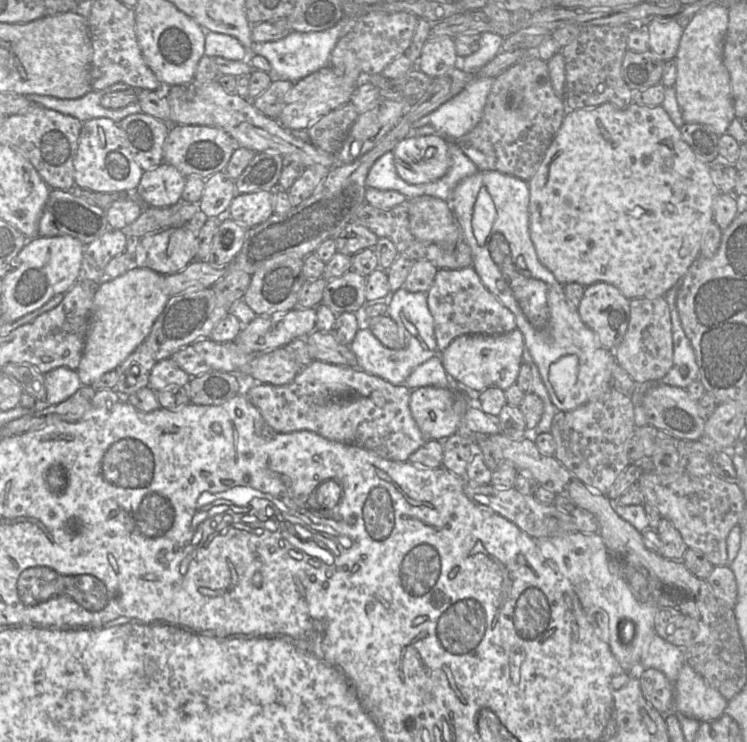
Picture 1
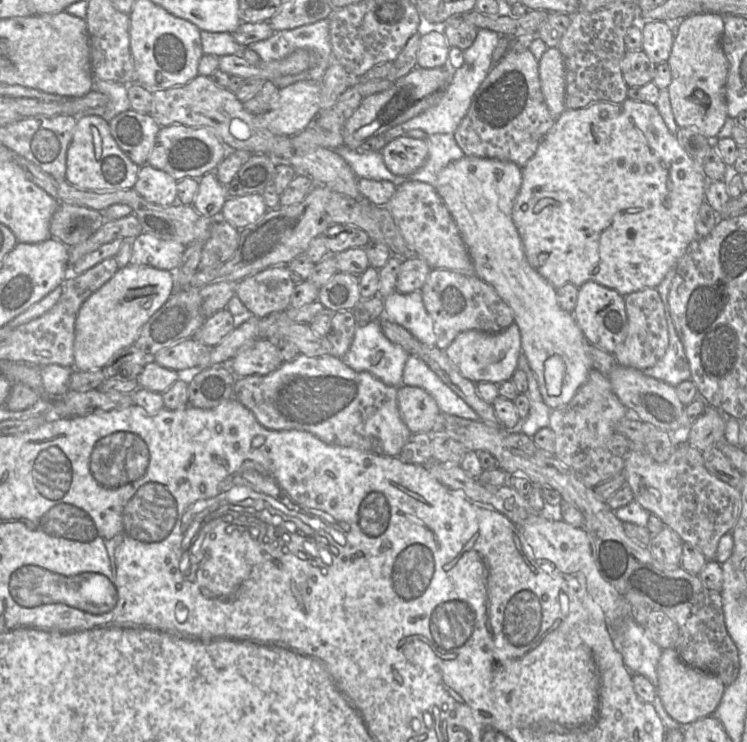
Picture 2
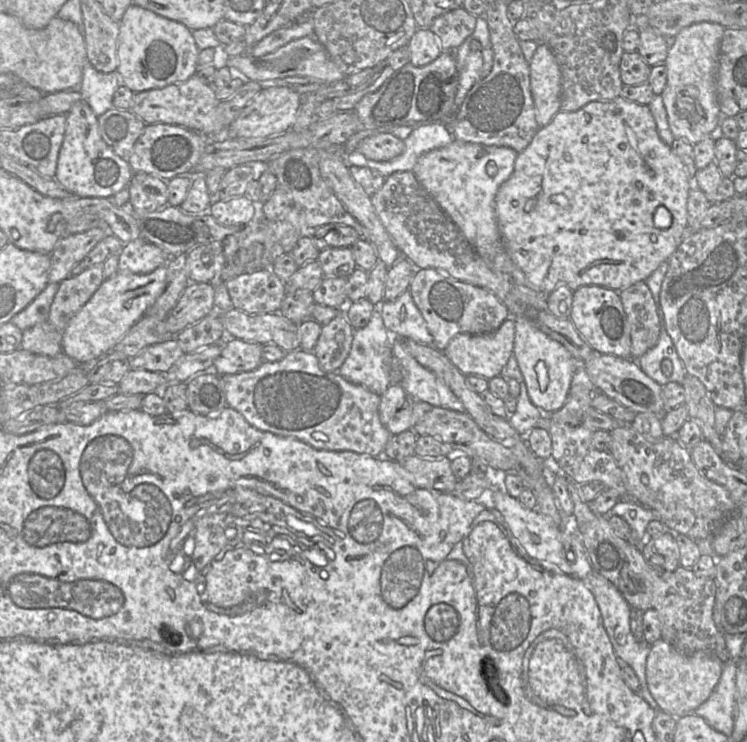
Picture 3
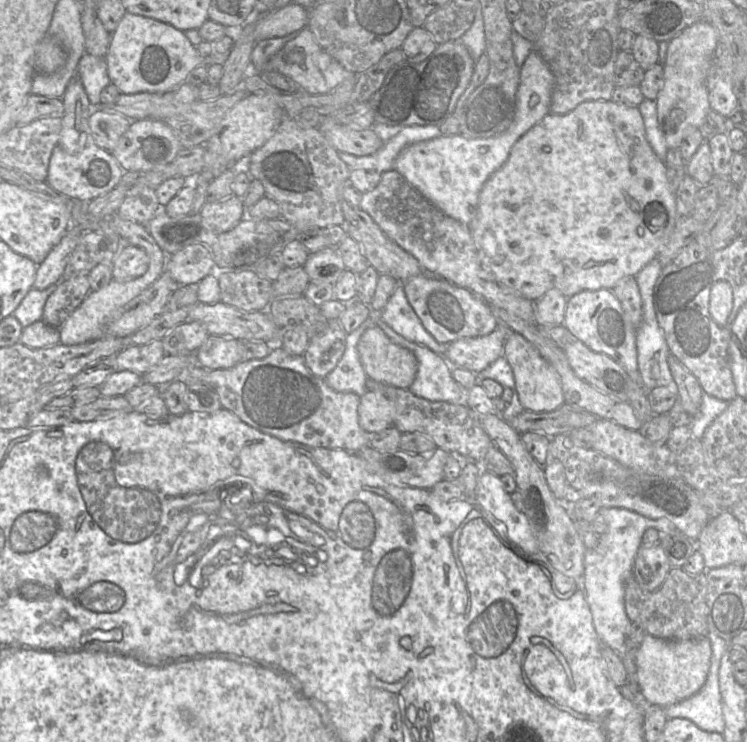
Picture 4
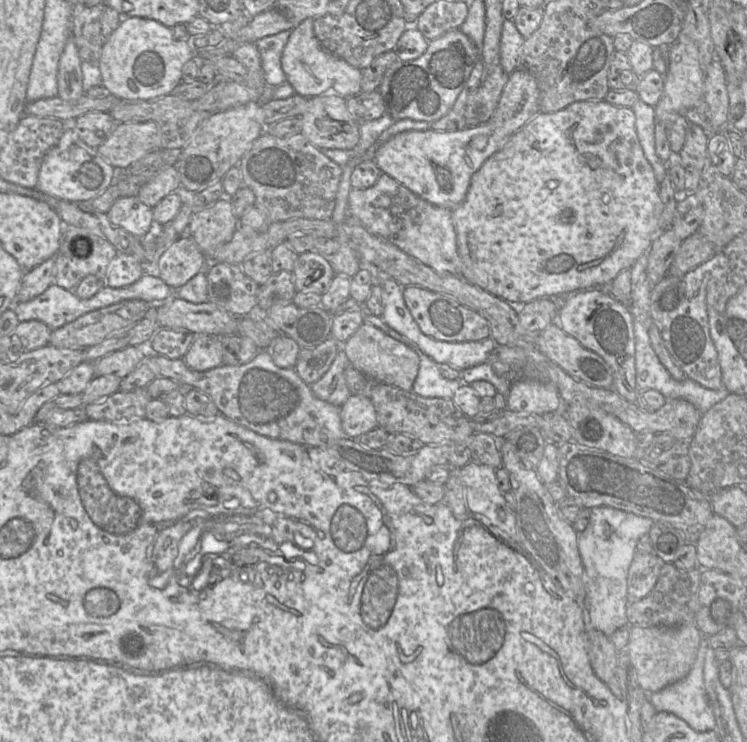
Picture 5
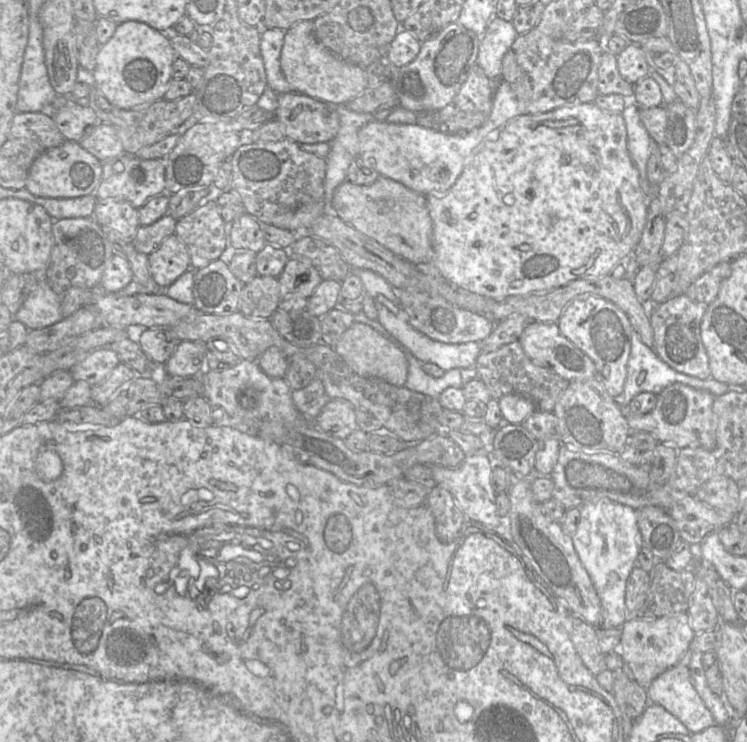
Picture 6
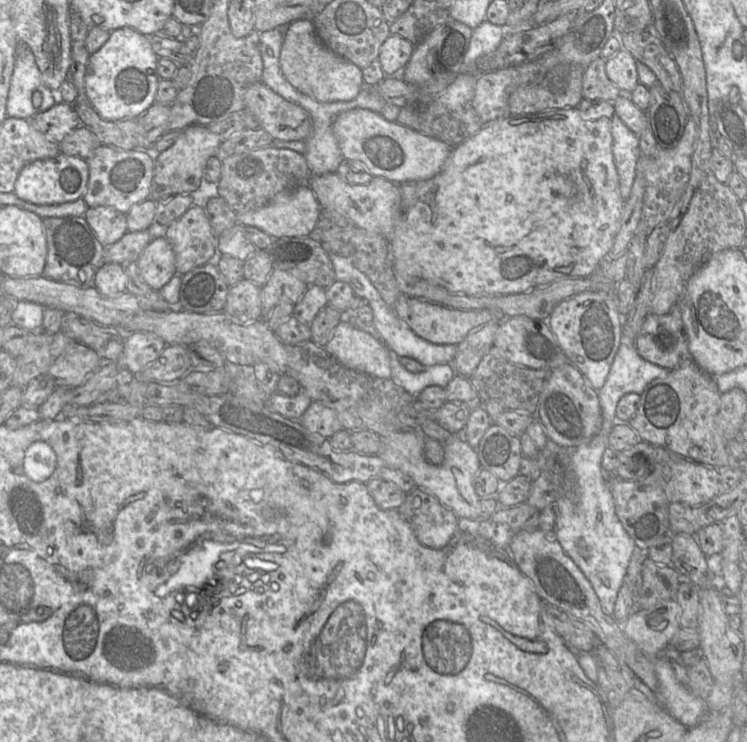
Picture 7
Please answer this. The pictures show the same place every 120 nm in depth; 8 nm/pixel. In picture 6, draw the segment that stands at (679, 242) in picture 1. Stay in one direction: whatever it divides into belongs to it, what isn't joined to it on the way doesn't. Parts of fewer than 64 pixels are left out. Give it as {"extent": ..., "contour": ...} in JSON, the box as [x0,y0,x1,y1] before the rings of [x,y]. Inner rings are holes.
{"extent":[425,102,648,300],"contour":[[[593,102],[568,104],[545,113],[523,114],[511,119],[472,154],[450,189],[425,197],[433,223],[432,266],[443,279],[455,287],[495,300],[547,292],[577,279],[609,275],[617,264],[634,252],[641,239],[648,213],[648,196],[641,189],[639,171],[627,149],[627,131],[623,116],[619,112],[602,110]]]}

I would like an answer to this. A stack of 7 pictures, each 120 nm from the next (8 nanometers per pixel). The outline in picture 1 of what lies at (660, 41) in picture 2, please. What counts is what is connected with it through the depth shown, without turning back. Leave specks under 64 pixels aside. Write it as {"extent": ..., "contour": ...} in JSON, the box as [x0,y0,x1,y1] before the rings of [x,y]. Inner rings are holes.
{"extent":[646,21,683,60],"contour":[[[652,21],[646,28],[649,34],[649,50],[662,60],[676,57],[683,28],[676,21]]]}

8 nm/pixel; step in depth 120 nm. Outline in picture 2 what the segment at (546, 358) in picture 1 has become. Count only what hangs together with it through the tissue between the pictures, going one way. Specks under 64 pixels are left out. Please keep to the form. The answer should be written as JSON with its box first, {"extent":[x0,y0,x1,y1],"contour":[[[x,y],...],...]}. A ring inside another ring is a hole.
{"extent":[434,156,592,410],"contour":[[[464,156],[451,162],[438,174],[434,186],[452,215],[474,264],[475,274],[491,285],[501,299],[512,309],[514,323],[521,334],[521,350],[535,374],[545,404],[552,410],[568,404],[587,380],[592,369],[589,341],[577,325],[573,312],[560,308],[557,288],[543,278],[527,261],[523,242],[512,219],[512,210],[522,184],[522,171],[515,163],[497,159]],[[495,170],[501,171],[499,179]]]}

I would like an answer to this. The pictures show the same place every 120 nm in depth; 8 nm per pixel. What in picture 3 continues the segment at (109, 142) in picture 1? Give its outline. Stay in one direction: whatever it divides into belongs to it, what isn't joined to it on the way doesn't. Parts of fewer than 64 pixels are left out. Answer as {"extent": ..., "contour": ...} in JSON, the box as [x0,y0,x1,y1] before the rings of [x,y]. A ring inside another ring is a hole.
{"extent":[55,100,134,198],"contour":[[[79,100],[65,115],[66,128],[55,174],[57,182],[77,197],[107,198],[128,187],[134,172],[102,139],[98,118],[89,105]]]}

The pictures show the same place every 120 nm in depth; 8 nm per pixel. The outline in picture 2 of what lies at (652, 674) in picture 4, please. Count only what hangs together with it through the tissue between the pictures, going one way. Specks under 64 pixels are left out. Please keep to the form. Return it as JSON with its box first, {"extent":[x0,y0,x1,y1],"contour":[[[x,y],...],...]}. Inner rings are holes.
{"extent":[656,648,725,725],"contour":[[[673,648],[662,649],[656,672],[658,676],[657,696],[666,713],[682,725],[688,725],[712,715],[725,689],[725,685],[718,676],[688,666]]]}

